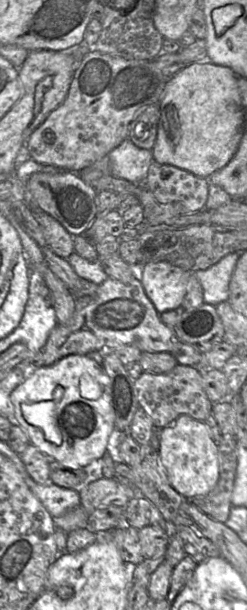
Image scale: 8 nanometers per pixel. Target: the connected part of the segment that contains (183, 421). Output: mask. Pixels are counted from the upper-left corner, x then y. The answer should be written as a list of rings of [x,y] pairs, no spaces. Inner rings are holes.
[[[181,415],[160,430],[159,460],[166,476],[182,496],[193,499],[207,495],[219,479],[219,451],[208,426],[189,415]]]

